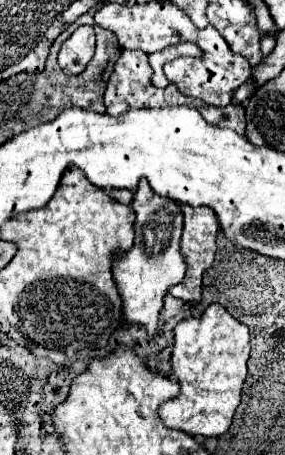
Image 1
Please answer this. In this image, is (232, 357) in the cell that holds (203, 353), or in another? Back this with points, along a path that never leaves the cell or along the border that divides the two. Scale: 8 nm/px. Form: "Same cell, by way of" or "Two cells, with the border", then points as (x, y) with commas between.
Same cell, by way of (224, 358)

